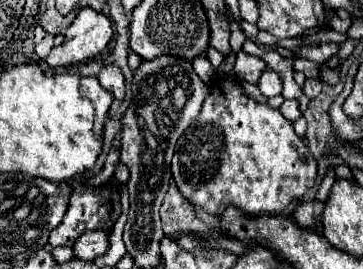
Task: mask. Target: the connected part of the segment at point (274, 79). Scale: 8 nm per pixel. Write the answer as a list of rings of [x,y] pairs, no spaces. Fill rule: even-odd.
[[[264,70],[260,80],[258,80],[258,88],[266,98],[272,98],[272,96],[278,96],[282,92],[282,80],[276,72]]]

